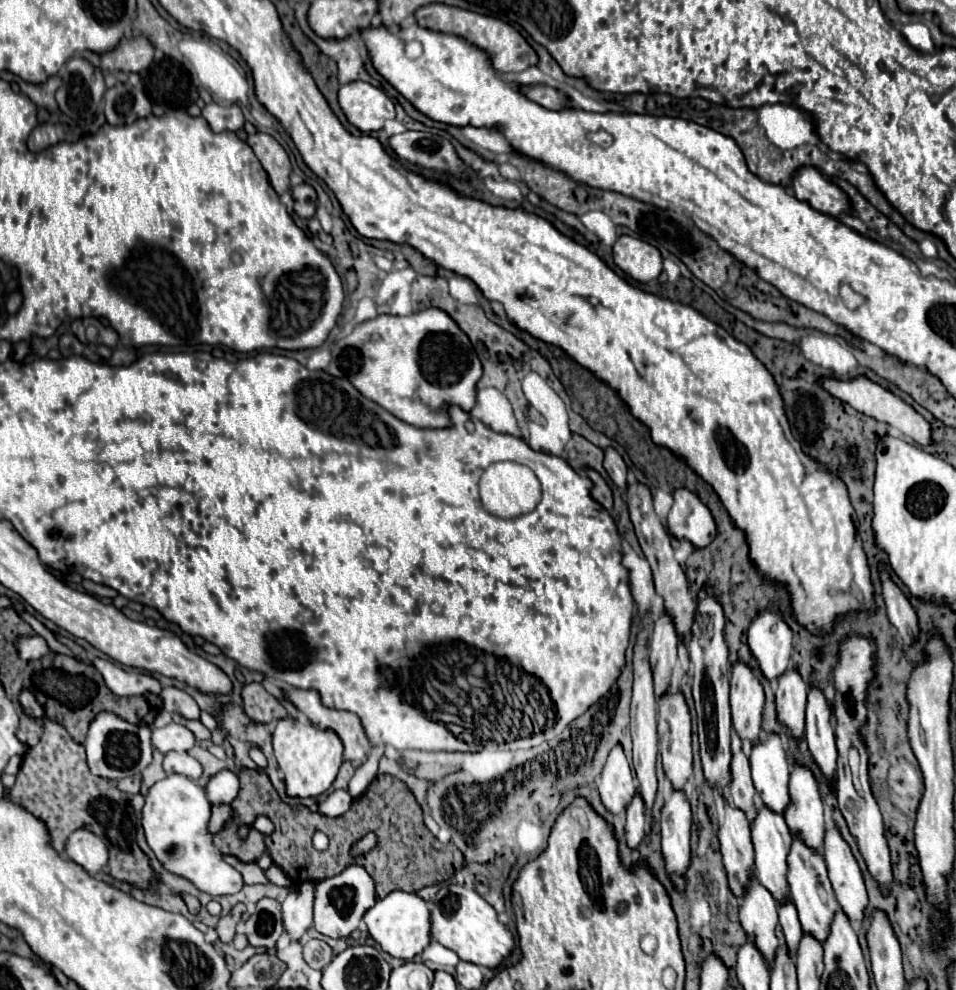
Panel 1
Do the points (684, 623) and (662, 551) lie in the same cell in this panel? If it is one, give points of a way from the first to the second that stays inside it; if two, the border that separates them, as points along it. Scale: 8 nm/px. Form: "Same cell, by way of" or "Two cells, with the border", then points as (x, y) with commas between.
Same cell, by way of (667, 587)

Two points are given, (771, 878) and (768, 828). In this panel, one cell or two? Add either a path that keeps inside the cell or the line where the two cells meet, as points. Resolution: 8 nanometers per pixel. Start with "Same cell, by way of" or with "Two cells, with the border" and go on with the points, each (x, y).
Same cell, by way of (765, 843)

